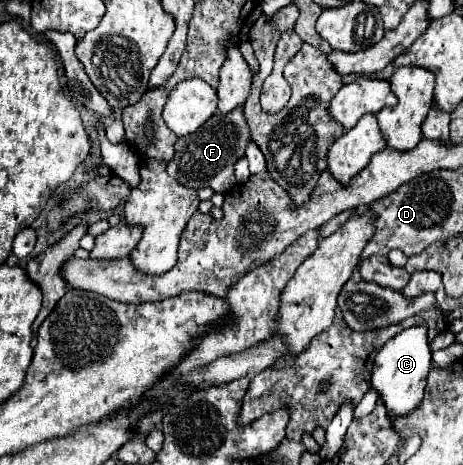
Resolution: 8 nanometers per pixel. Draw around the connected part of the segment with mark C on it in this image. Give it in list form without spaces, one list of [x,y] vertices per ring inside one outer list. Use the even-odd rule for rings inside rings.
[[[412,326],[408,330],[402,330],[380,348],[372,368],[372,388],[378,392],[390,416],[404,418],[420,406],[430,368],[432,368],[432,352],[428,344],[426,326]]]

